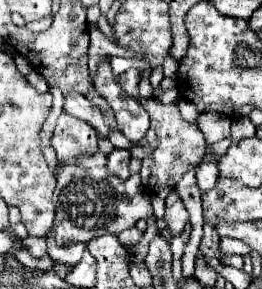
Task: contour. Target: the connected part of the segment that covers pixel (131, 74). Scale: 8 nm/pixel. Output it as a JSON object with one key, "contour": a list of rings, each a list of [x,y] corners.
{"contour":[[[131,68],[127,70],[125,74],[119,74],[117,76],[117,84],[125,90],[125,94],[129,94],[131,98],[137,98],[137,102],[147,110],[147,114],[151,116],[151,128],[155,130],[157,134],[157,140],[159,140],[159,146],[143,160],[143,168],[141,168],[141,178],[143,178],[143,192],[147,194],[157,194],[161,190],[167,190],[167,188],[175,188],[177,180],[189,172],[191,168],[195,168],[203,154],[205,154],[205,148],[207,148],[207,142],[201,134],[201,130],[197,128],[197,124],[191,124],[187,122],[177,104],[161,104],[157,98],[143,98],[143,96],[137,96],[139,94],[139,78],[141,78],[141,72],[137,68]]]}

